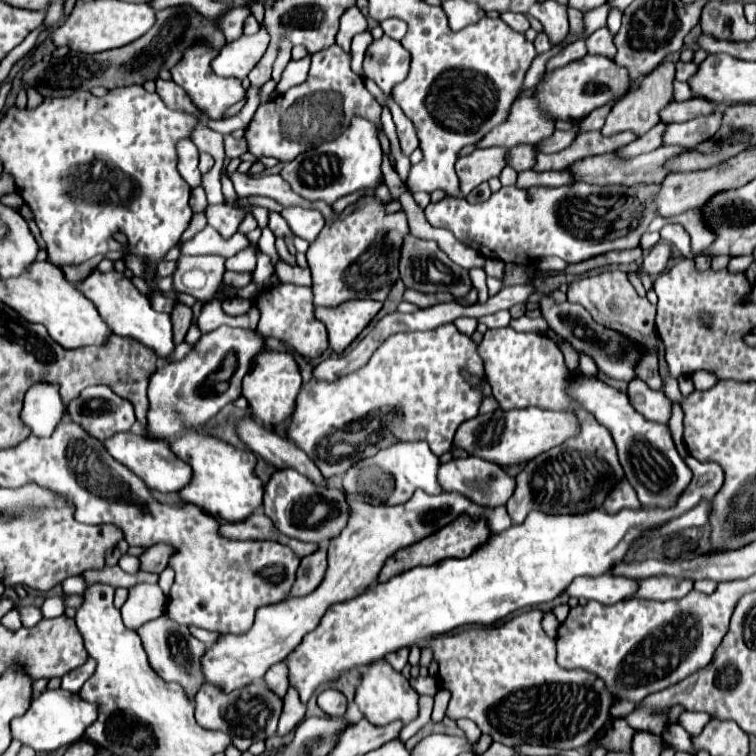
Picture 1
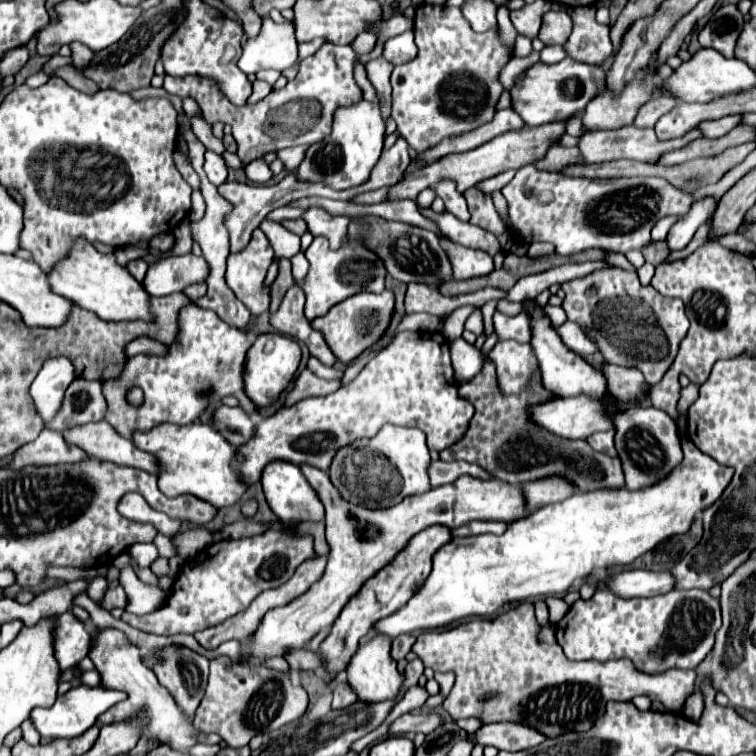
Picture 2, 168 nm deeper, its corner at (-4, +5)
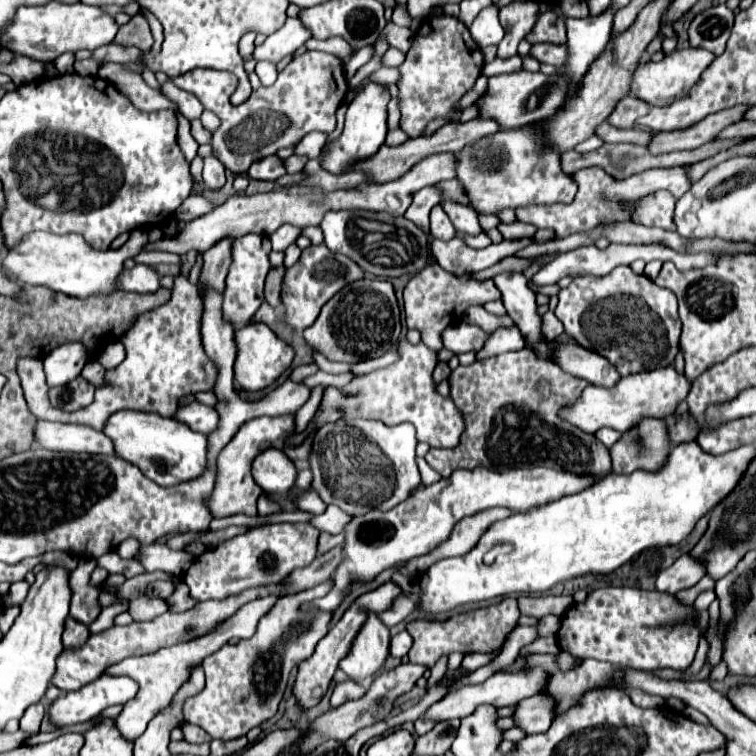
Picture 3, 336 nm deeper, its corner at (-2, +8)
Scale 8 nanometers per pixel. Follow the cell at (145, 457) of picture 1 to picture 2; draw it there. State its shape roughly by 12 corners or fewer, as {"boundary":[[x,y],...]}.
{"boundary":[[105,421],[71,427],[67,443],[93,459],[159,473],[137,449]]}

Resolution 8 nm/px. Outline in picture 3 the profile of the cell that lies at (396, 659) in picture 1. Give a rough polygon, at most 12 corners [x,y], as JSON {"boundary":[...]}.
{"boundary":[[407,630],[391,638],[391,656],[403,658],[413,640]]}

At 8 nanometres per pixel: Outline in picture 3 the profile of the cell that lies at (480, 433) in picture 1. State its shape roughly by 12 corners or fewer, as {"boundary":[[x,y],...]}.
{"boundary":[[673,366],[587,386],[559,416],[587,434],[669,418],[691,382]]}

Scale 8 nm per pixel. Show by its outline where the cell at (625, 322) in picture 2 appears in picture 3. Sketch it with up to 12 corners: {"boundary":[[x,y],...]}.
{"boundary":[[629,266],[577,276],[555,316],[621,376],[671,366],[677,298]]}

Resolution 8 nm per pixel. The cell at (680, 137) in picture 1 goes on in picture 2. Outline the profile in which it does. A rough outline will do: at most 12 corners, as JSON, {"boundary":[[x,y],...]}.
{"boundary":[[739,115],[703,121],[705,137],[721,137],[739,125]]}

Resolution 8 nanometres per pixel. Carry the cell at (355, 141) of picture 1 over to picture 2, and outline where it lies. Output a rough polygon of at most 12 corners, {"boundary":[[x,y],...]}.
{"boundary":[[379,103],[335,111],[297,177],[349,189],[369,179],[385,139]]}

